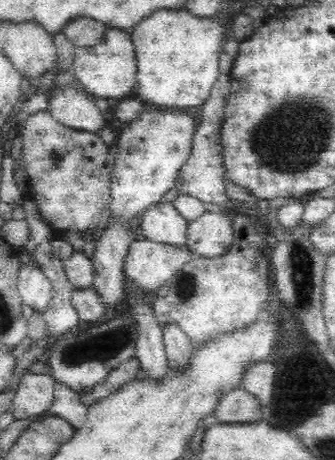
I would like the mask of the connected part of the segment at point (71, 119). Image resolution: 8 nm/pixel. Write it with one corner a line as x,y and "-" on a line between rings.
75,83
54,93
48,111
68,129
96,133
104,128
103,112
81,90

